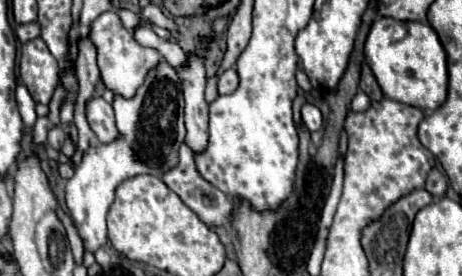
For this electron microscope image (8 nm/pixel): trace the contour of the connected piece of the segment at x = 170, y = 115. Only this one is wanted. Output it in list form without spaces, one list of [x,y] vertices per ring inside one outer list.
[[[159,61],[153,69],[149,69],[135,97],[125,99],[115,93],[113,109],[115,109],[115,123],[119,131],[117,141],[89,145],[83,151],[75,175],[67,181],[67,197],[65,197],[67,209],[75,225],[79,227],[87,251],[95,253],[107,241],[105,217],[115,199],[115,187],[121,181],[141,173],[163,177],[169,169],[177,167],[179,147],[185,141],[183,107],[185,101],[183,101],[181,79],[167,61]]]

